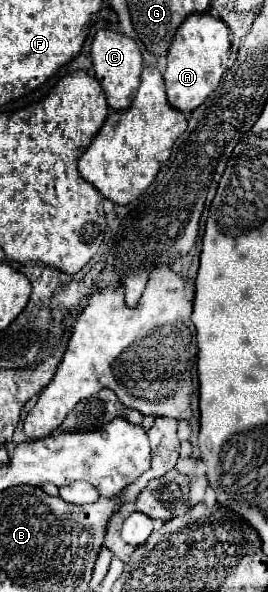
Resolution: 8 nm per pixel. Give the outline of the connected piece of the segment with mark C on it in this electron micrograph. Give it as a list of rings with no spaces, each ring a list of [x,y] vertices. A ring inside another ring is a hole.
[[[99,31],[91,45],[91,57],[93,57],[95,77],[105,91],[109,107],[113,111],[127,109],[131,101],[135,99],[135,91],[139,87],[139,79],[143,71],[143,59],[141,59],[141,51],[137,43],[131,37],[117,31]]]

